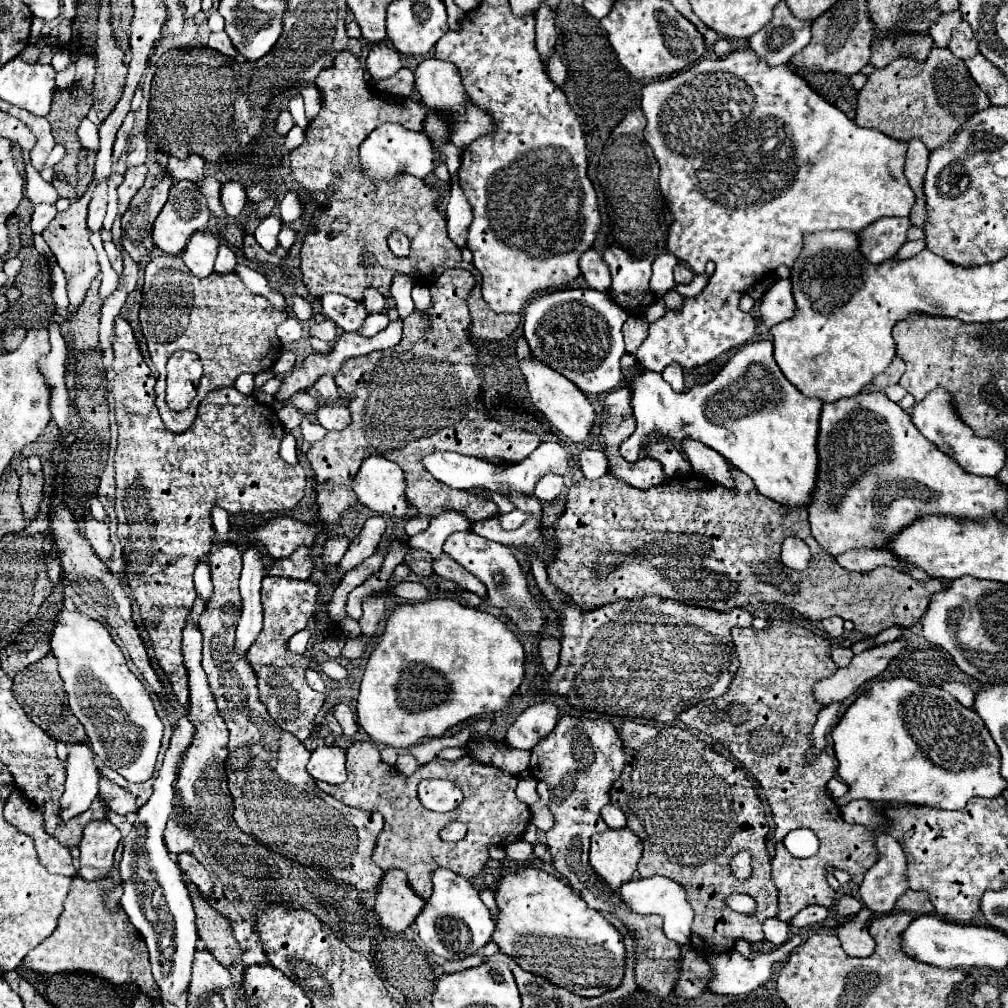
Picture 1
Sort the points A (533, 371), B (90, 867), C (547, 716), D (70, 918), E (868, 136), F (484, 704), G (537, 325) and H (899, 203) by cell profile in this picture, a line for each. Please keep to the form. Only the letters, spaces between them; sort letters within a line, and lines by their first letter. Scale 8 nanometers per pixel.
A
B
C
D
E H
F
G

